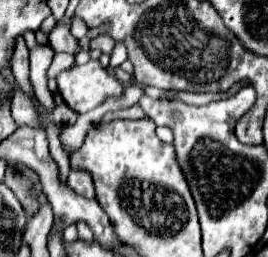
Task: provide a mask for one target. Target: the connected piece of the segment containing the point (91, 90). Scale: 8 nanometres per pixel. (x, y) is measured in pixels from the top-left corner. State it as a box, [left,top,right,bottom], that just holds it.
[58,61,124,113]

